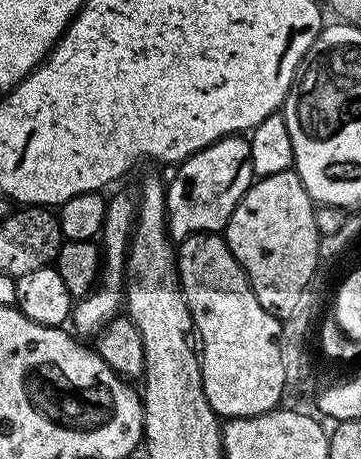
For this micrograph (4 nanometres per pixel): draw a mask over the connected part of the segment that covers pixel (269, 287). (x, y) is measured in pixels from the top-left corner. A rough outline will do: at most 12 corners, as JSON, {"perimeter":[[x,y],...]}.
{"perimeter":[[291,168],[249,186],[224,237],[269,314],[319,269],[314,199]]}

